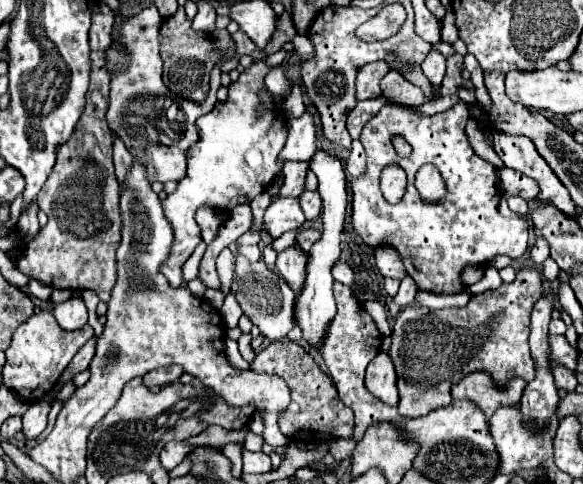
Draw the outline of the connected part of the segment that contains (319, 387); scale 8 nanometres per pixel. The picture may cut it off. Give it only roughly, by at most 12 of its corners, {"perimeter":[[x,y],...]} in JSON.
{"perimeter":[[292,340],[270,342],[252,370],[280,374],[292,402],[280,430],[294,442],[350,438],[354,412]]}

